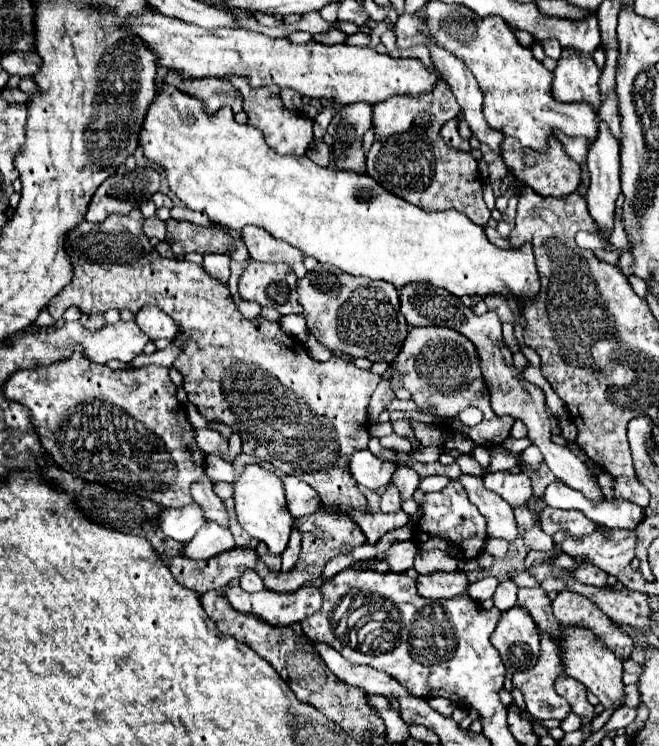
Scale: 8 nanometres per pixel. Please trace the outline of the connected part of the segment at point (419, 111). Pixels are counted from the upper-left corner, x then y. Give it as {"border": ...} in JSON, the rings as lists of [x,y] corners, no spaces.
{"border":[[[445,80],[435,84],[435,92],[427,92],[427,96],[391,96],[391,100],[383,100],[373,104],[373,128],[375,142],[367,154],[367,174],[379,182],[387,192],[427,210],[439,212],[447,208],[455,208],[465,214],[473,224],[485,226],[491,218],[491,212],[483,200],[483,184],[477,170],[477,160],[463,150],[451,148],[441,138],[441,126],[459,114],[459,104],[455,104],[455,96],[451,96],[451,88],[447,88]]]}

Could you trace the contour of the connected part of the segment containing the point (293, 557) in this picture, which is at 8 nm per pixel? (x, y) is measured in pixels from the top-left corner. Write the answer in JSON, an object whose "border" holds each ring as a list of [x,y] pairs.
{"border":[[[293,528],[291,540],[283,552],[283,572],[289,572],[295,566],[295,562],[299,558],[299,550],[301,550],[301,534],[297,532],[297,528]]]}

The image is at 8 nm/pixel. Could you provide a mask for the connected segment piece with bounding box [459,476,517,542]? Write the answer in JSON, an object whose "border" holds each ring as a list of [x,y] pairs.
{"border":[[[459,476],[459,482],[467,490],[469,500],[485,516],[487,536],[513,542],[517,538],[517,522],[513,516],[513,508],[501,496],[495,496],[495,492],[483,488],[483,480],[479,476]]]}

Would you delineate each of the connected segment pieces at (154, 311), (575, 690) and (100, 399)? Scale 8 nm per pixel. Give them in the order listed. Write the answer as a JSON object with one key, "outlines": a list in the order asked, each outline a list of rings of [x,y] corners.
{"outlines":[[[[143,306],[135,314],[135,322],[151,340],[159,340],[159,338],[173,340],[179,332],[179,326],[156,306]]],[[[563,674],[555,680],[555,690],[569,702],[571,712],[581,716],[581,724],[587,724],[595,718],[595,708],[587,702],[587,688],[583,688],[583,684],[579,684],[579,680]]],[[[75,348],[67,360],[31,368],[27,372],[15,372],[15,376],[7,380],[7,388],[3,388],[5,398],[29,408],[31,424],[39,434],[45,452],[69,474],[85,482],[97,482],[119,492],[149,498],[163,506],[183,506],[193,502],[189,494],[191,482],[205,476],[205,454],[195,444],[193,426],[189,424],[183,406],[177,402],[175,392],[177,388],[163,366],[149,364],[143,368],[111,372],[107,366],[87,360],[83,348]]]]}

